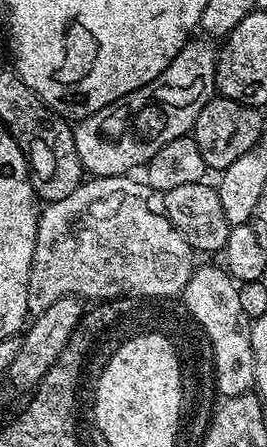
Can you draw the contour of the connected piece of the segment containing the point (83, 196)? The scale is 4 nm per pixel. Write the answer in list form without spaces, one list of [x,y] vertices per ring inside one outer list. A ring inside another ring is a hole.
[[[125,175],[84,179],[73,194],[50,201],[40,211],[27,287],[27,311],[32,317],[41,315],[53,302],[67,297],[92,296],[92,301],[106,302],[118,300],[121,296],[175,298],[183,293],[197,267],[196,253],[162,211],[151,209],[147,201],[148,189],[140,181],[139,185],[131,179],[135,178]]]

